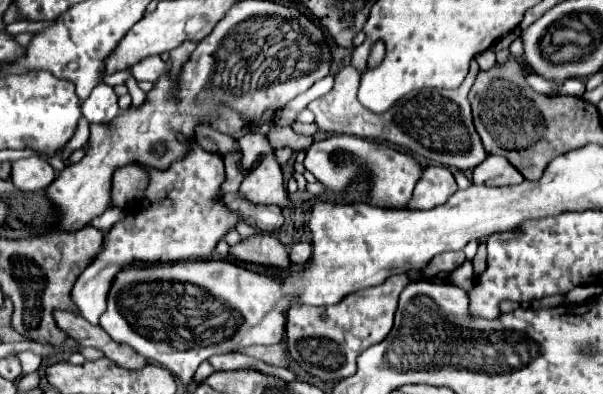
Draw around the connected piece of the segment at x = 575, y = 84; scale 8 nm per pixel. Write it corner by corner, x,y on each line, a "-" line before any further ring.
570,79
560,87
560,95
582,95
582,93
584,93
584,81
580,79

